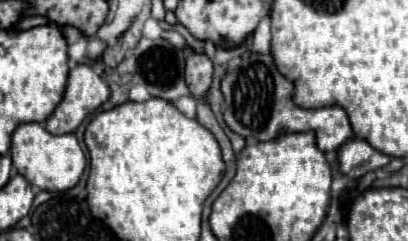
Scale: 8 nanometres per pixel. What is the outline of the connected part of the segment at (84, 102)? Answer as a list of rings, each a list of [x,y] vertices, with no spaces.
[[[76,65],[68,73],[66,91],[60,105],[44,121],[46,131],[54,135],[74,133],[86,115],[94,113],[110,97],[108,83],[88,65]]]

